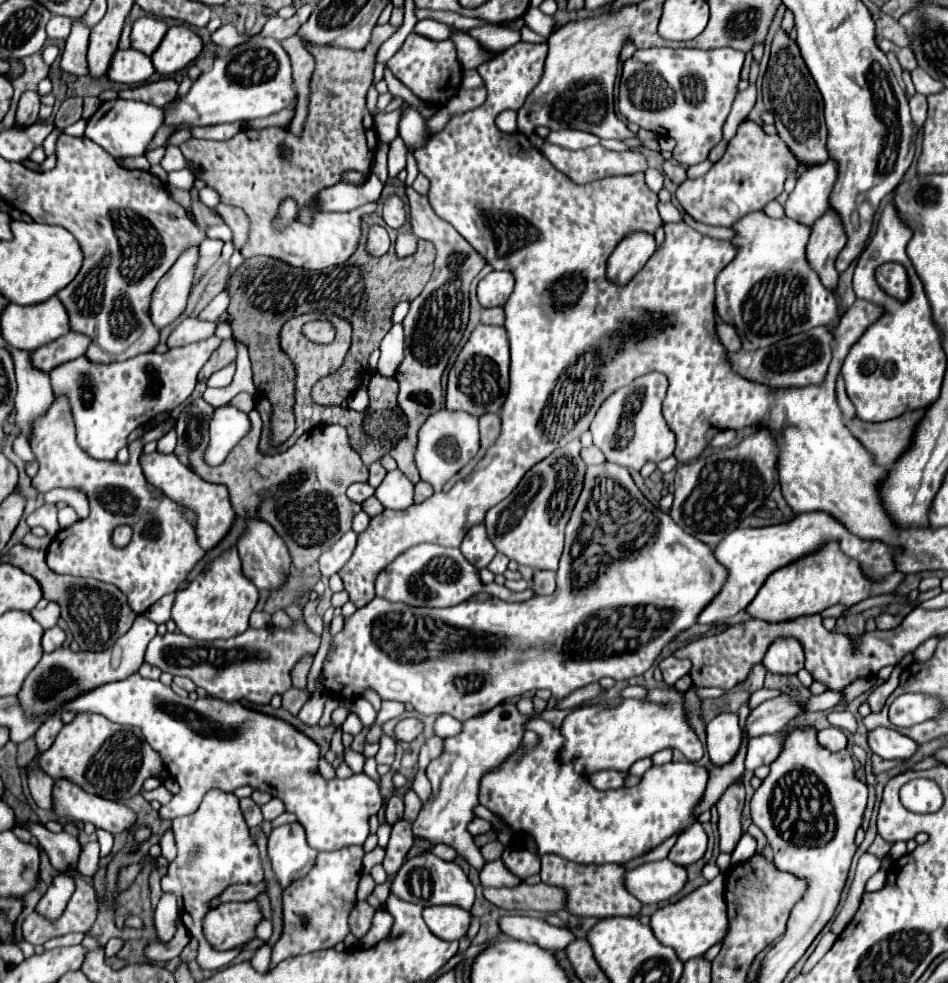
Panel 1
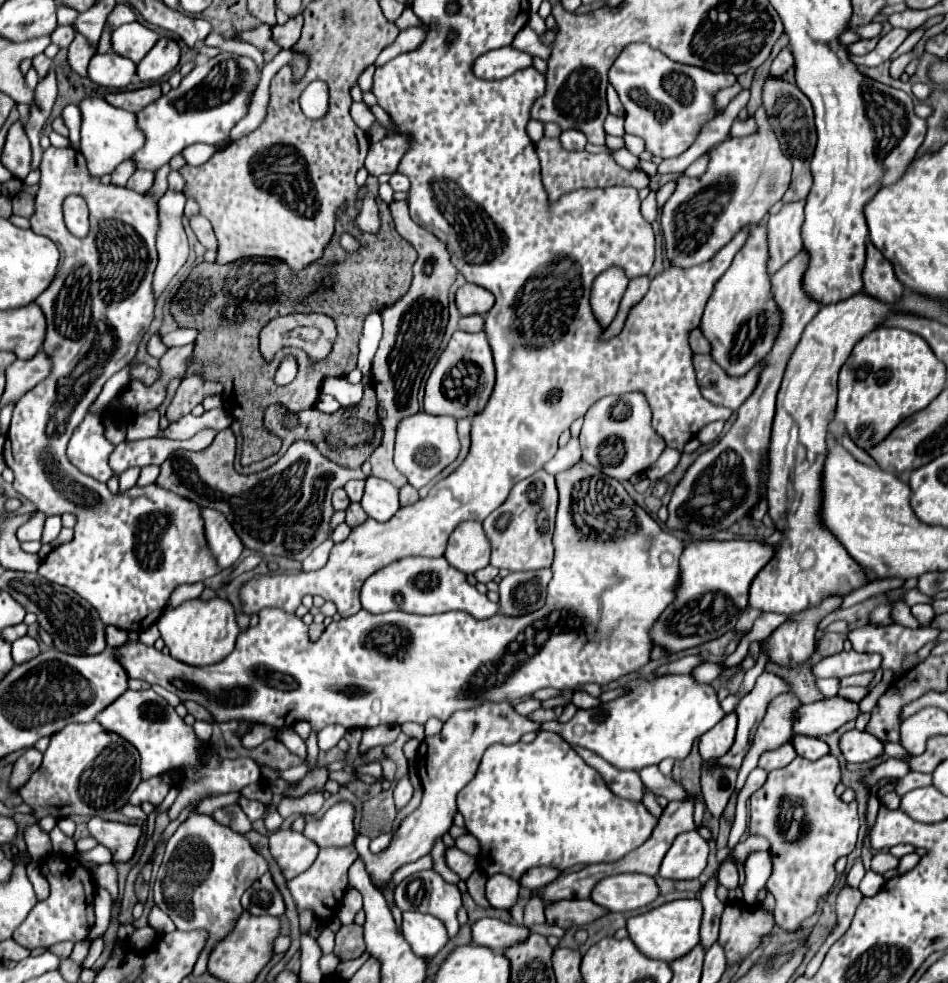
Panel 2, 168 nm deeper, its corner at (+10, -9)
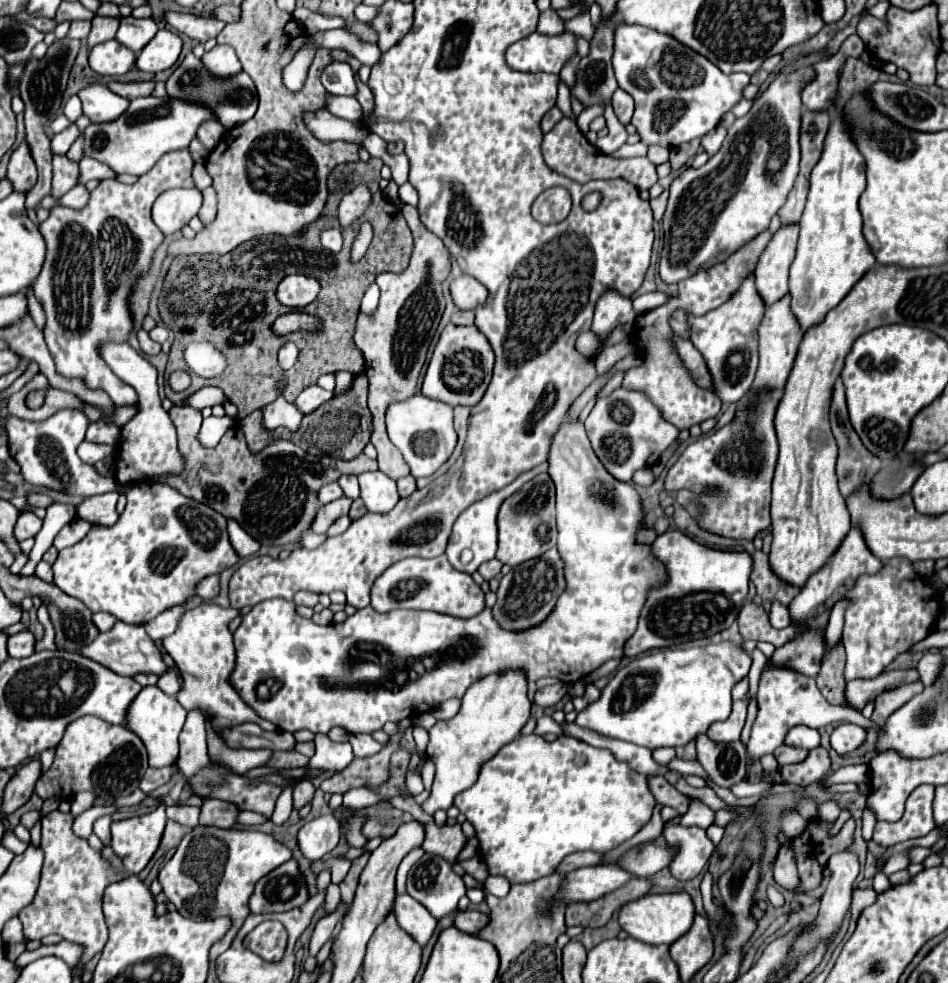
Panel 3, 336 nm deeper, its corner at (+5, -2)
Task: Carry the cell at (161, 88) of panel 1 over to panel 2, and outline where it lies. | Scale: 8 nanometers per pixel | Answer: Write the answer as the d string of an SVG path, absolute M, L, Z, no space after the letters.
M151 84L151 86L145 86L145 88L139 88L139 90L131 90L131 92L113 92L113 94L107 94L105 100L117 108L123 108L123 110L129 110L133 114L141 112L147 104L151 104L153 100L157 100L161 96L161 86L159 84Z

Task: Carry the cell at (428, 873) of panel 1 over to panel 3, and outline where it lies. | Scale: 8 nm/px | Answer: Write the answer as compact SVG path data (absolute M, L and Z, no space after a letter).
M424 853L408 871L408 881L406 881L406 893L414 897L418 903L422 903L436 919L450 915L456 911L460 897L466 895L466 885L460 875L452 869L452 863L440 855L434 853Z

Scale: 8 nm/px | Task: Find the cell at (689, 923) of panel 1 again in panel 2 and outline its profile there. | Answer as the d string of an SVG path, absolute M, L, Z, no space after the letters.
M673 900L669 904L663 904L655 910L649 910L645 914L633 916L627 922L629 938L635 942L635 946L649 958L673 962L685 954L689 954L699 944L699 930L701 930L701 918L703 918L703 904L701 900Z

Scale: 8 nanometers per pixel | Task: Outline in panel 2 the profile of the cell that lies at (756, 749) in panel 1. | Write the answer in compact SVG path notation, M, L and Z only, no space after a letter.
M785 742L785 744L781 744L779 748L773 748L773 750L763 752L761 758L759 758L759 762L757 762L757 766L763 768L763 770L767 770L767 772L771 772L771 770L775 770L775 768L783 768L783 766L789 764L795 756L797 756L797 752L795 752L793 744L791 744L791 742Z

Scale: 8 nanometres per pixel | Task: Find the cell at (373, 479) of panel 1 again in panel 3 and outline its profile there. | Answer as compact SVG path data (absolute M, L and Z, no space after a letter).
M342 475L342 477L338 479L338 485L342 487L344 497L350 497L350 499L358 499L358 497L360 497L360 489L358 489L358 479L356 479L356 475Z

